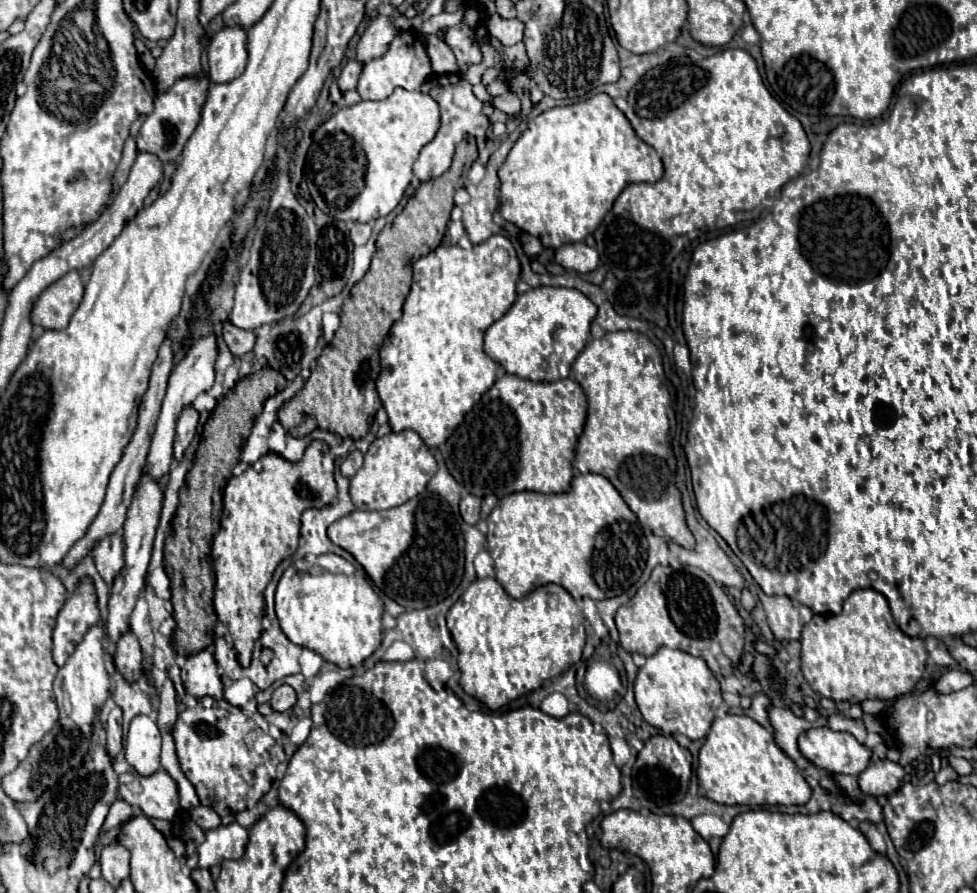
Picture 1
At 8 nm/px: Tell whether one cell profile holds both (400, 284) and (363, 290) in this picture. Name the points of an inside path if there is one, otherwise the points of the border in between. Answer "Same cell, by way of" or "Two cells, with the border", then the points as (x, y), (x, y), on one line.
Same cell, by way of (381, 289)

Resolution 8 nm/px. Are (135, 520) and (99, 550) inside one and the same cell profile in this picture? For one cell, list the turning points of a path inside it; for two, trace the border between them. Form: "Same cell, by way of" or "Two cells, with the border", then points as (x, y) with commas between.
Two cells, with the border (110, 587), (114, 584), (114, 581), (116, 581), (117, 576), (120, 576), (120, 573), (122, 572), (122, 569), (125, 565), (124, 542), (122, 533)

